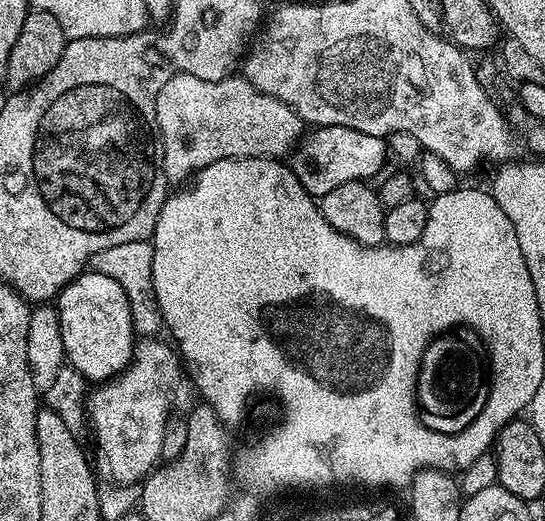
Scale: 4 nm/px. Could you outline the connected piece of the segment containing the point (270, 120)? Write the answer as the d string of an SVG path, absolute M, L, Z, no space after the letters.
M172 75L158 93L156 102L156 130L160 167L169 184L184 185L196 172L223 159L279 159L291 156L306 131L306 124L298 112L282 101L254 89L243 77L229 77L222 81L202 81L193 75Z

